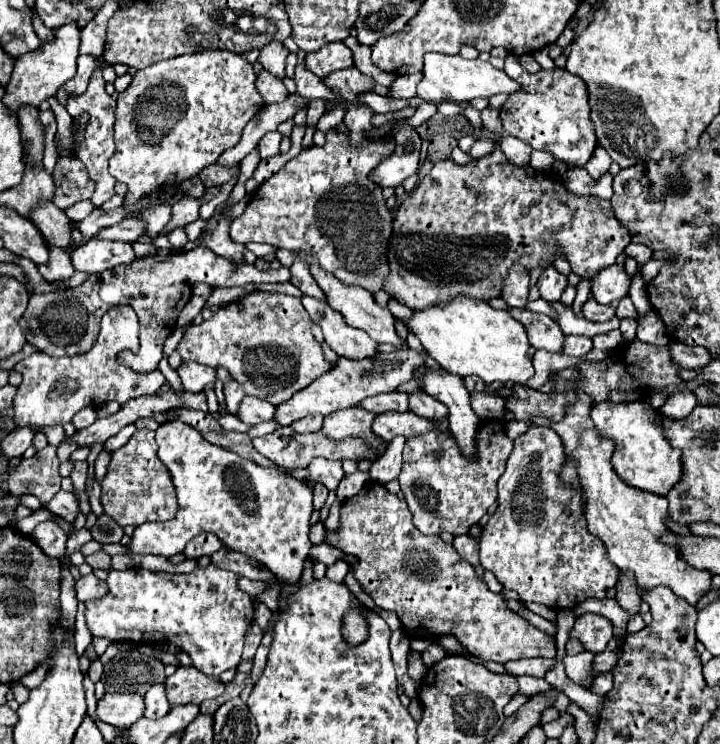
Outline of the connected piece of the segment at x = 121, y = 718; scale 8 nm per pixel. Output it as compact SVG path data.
M115 692L105 694L97 704L97 714L111 726L131 726L141 720L145 712L145 700L139 694Z

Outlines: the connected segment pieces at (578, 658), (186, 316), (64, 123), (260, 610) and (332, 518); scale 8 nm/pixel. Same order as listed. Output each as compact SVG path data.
M581 652L581 654L575 654L575 656L565 656L563 662L565 662L565 668L567 668L567 676L579 684L579 686L585 686L585 682L589 682L589 670L593 668L593 658L597 654L589 654L589 652Z
M191 296L191 300L185 304L185 308L181 310L181 314L179 314L179 318L177 318L177 326L179 326L179 328L183 328L183 326L191 324L191 322L193 322L193 318L201 312L201 308L203 308L203 304L205 304L205 302L207 302L207 298Z
M51 96L47 102L51 104L51 110L57 116L57 140L59 140L61 156L65 156L67 150L71 148L71 122L73 122L73 118L65 110L65 106L57 100L57 96Z
M256 603L254 611L253 621L256 624L259 624L259 627L263 630L263 633L266 633L268 622L271 619L273 613L264 603Z
M335 500L333 506L331 506L331 510L329 510L329 518L325 520L325 528L329 532L337 532L337 526L339 526L339 508L341 508L341 502Z

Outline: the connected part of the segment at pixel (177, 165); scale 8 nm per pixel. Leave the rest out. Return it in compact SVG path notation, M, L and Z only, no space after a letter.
M205 50L203 54L185 54L137 70L133 82L117 98L115 110L115 154L109 160L109 172L127 184L123 206L135 206L157 190L181 186L185 180L217 162L217 158L237 146L247 122L263 108L263 98L255 88L253 66L241 54L227 50Z

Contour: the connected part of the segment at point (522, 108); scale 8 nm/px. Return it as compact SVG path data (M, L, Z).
M507 54L505 58L505 72L513 76L523 90L511 94L501 108L503 130L527 142L533 150L551 152L555 160L583 168L597 148L593 122L589 118L589 90L585 90L585 82L561 68L529 74L513 54Z

